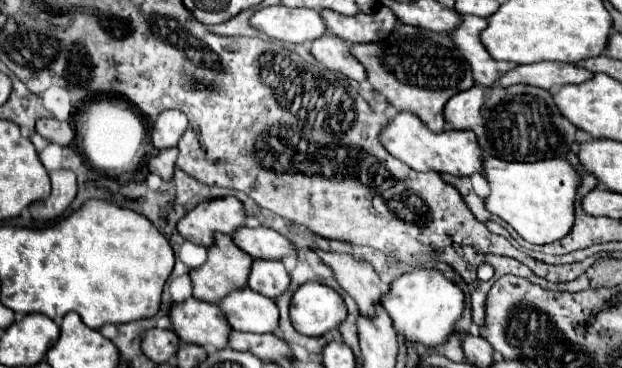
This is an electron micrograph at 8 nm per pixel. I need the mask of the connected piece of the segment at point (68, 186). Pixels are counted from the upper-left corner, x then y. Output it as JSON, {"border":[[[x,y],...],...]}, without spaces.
{"border":[[[52,170],[50,174],[50,182],[52,182],[52,192],[48,198],[38,200],[34,204],[30,204],[30,214],[36,220],[56,220],[58,216],[64,214],[64,210],[70,206],[70,202],[74,200],[78,186],[76,186],[76,174],[70,170]]]}

